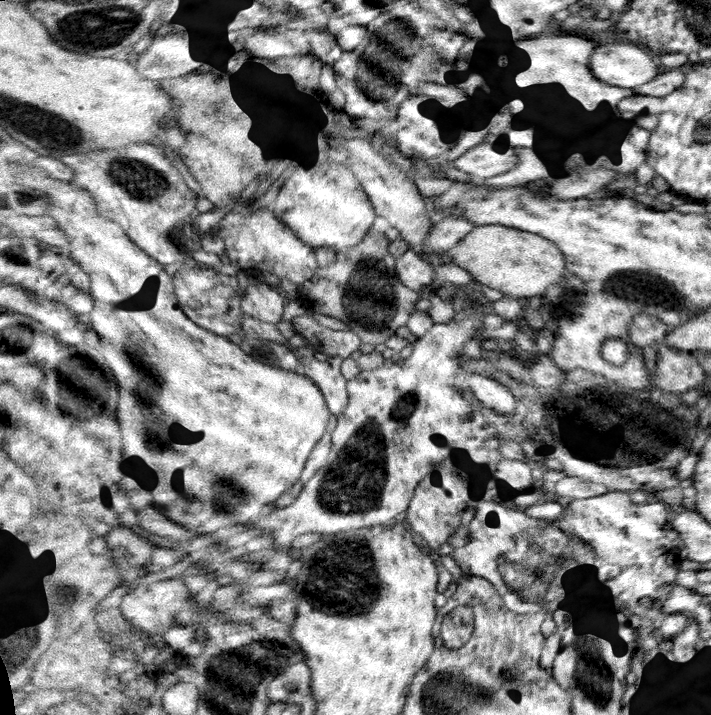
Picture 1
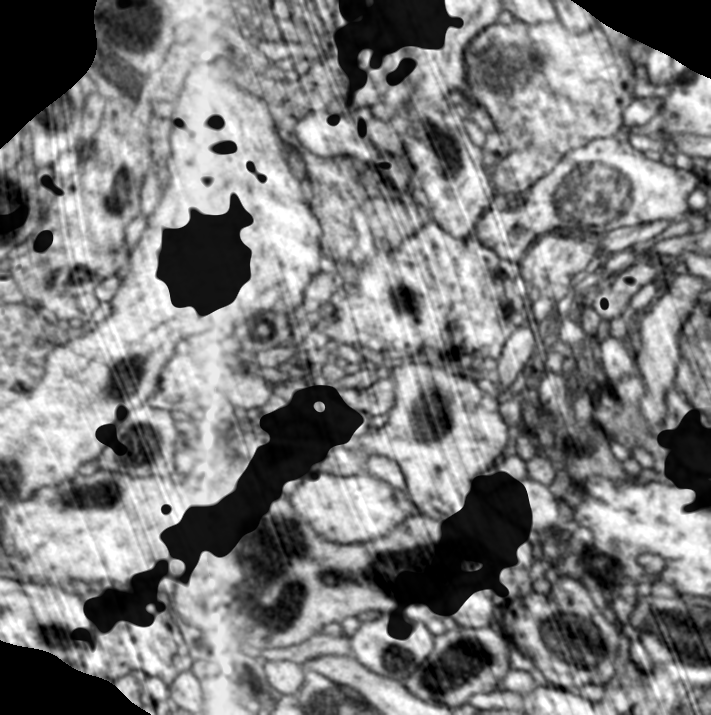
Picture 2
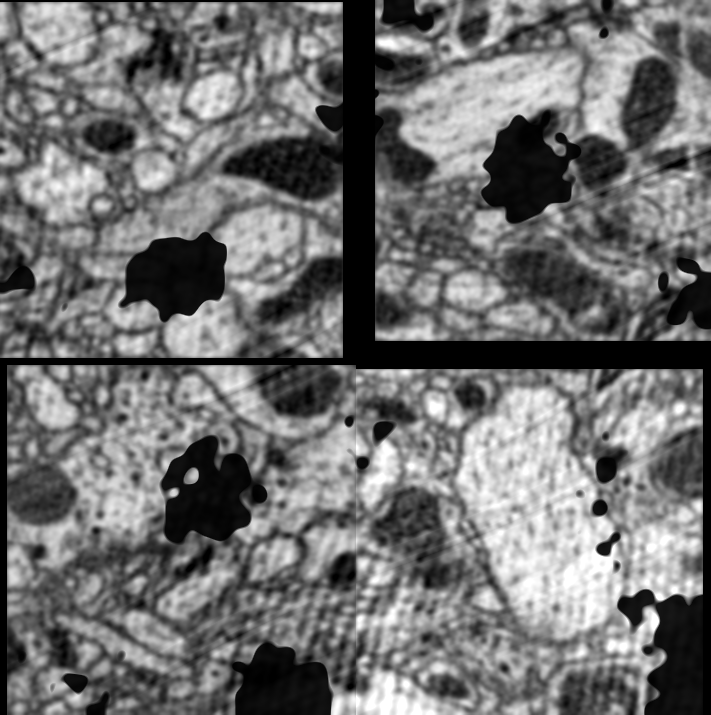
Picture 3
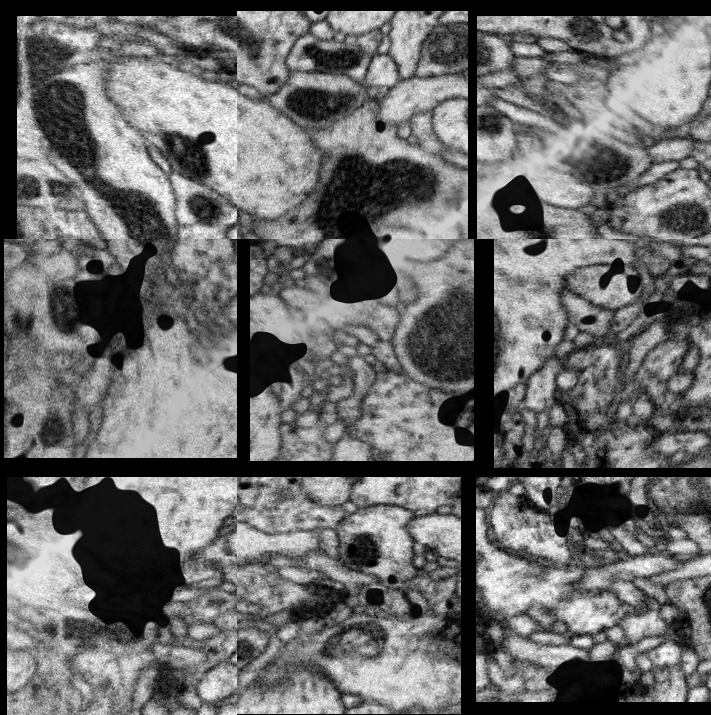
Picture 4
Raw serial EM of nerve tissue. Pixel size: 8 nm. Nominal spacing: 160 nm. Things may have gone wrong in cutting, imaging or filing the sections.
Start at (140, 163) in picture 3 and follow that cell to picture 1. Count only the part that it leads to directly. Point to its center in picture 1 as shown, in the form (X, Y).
(493, 159)

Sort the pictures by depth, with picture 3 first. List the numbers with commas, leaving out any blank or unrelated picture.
3, 4, 2, 1

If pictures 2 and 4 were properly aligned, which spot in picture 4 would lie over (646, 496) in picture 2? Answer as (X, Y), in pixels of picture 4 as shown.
(710, 347)

